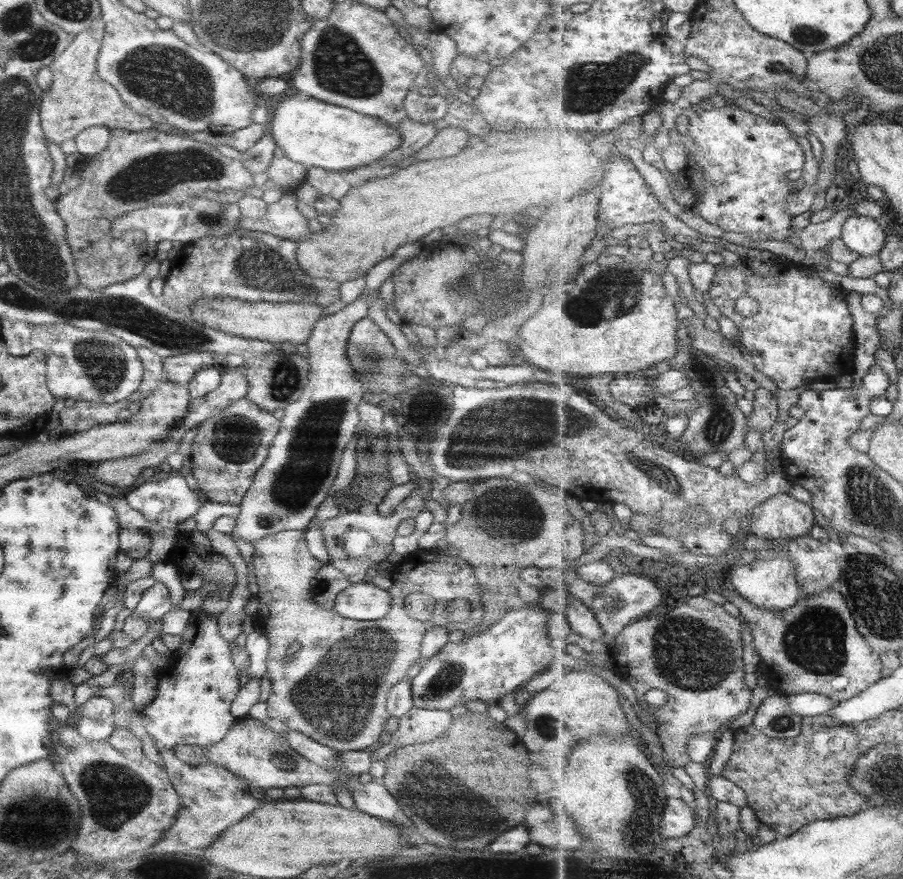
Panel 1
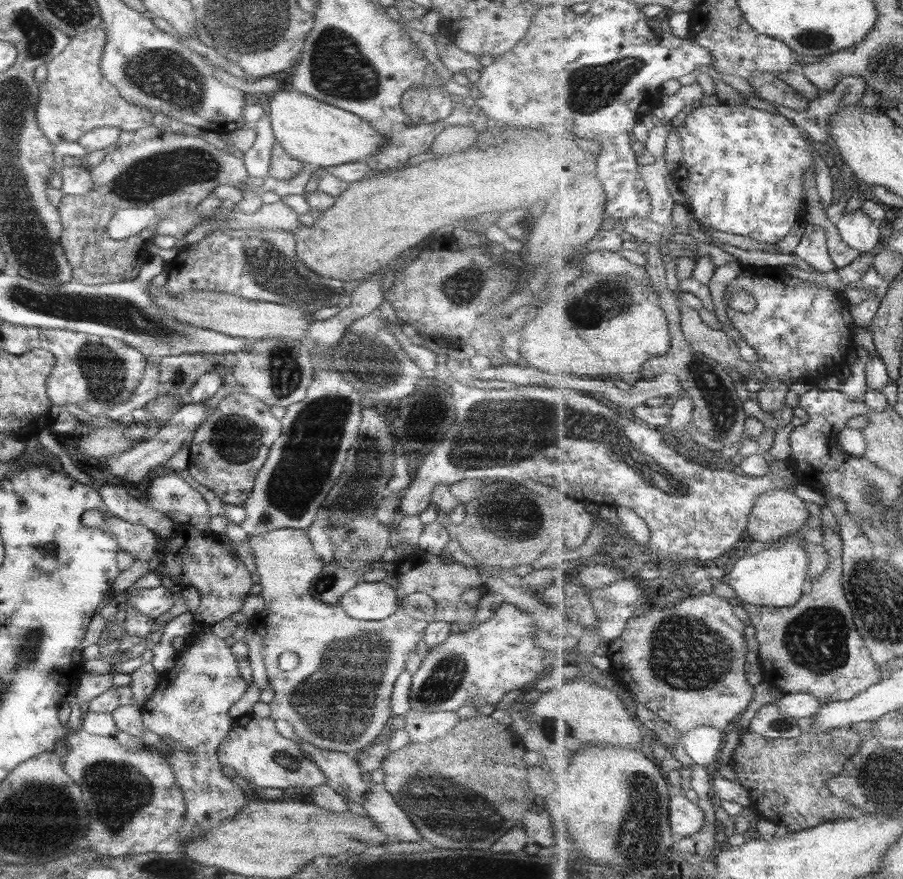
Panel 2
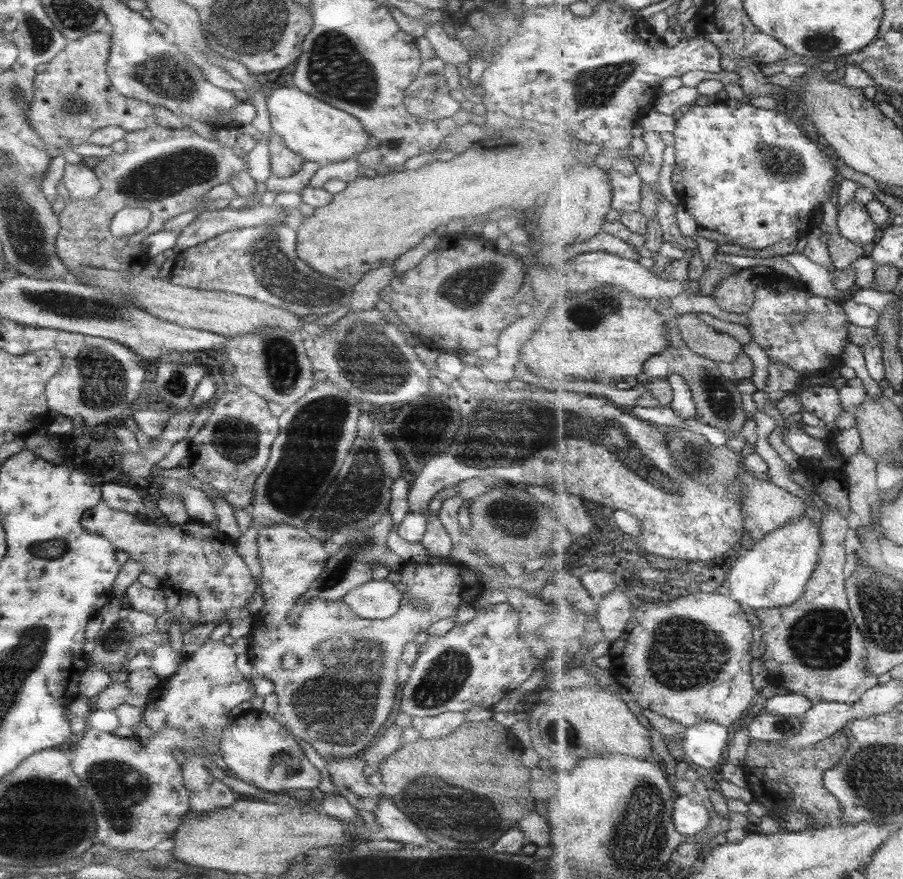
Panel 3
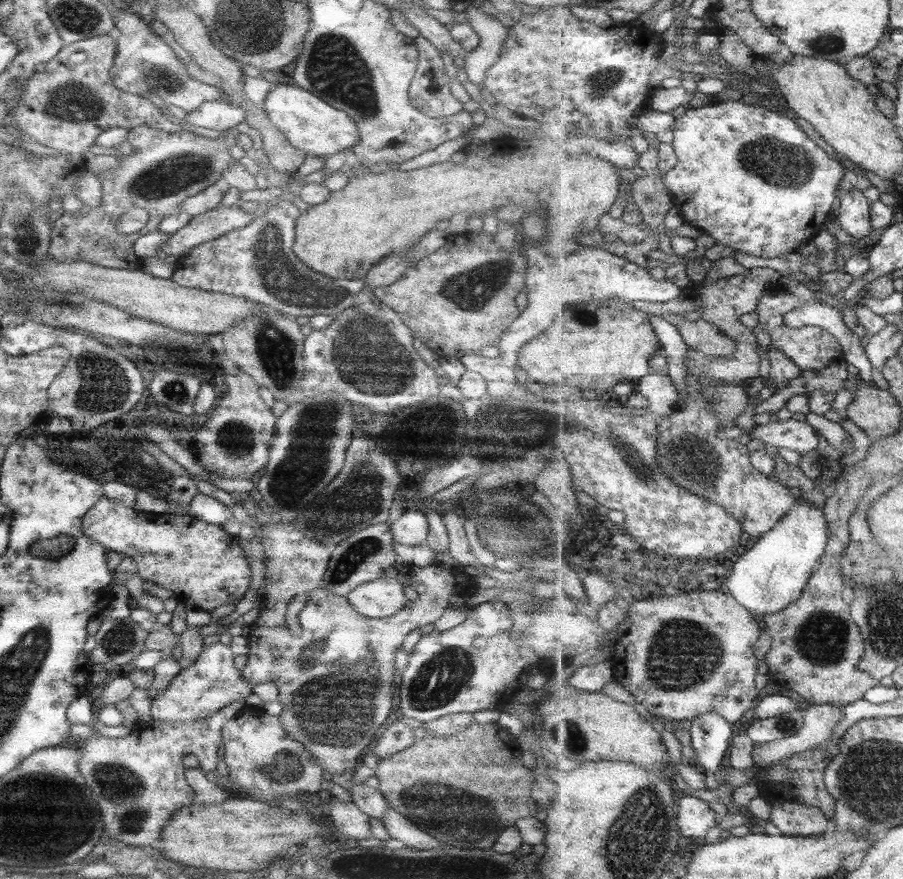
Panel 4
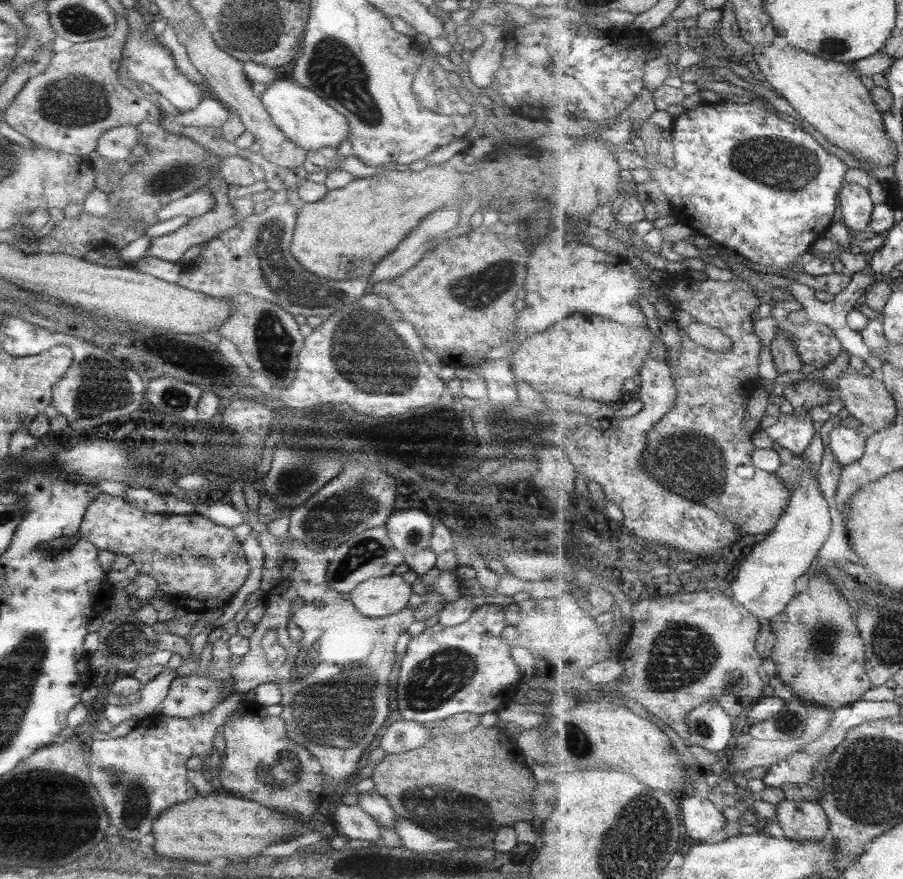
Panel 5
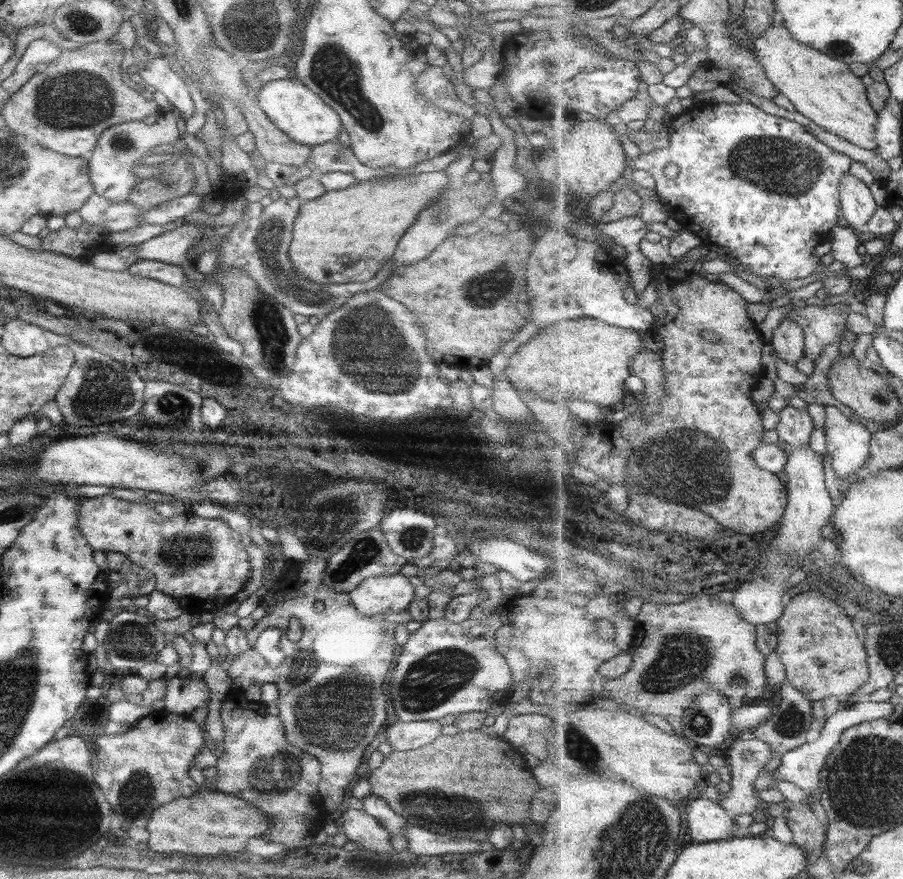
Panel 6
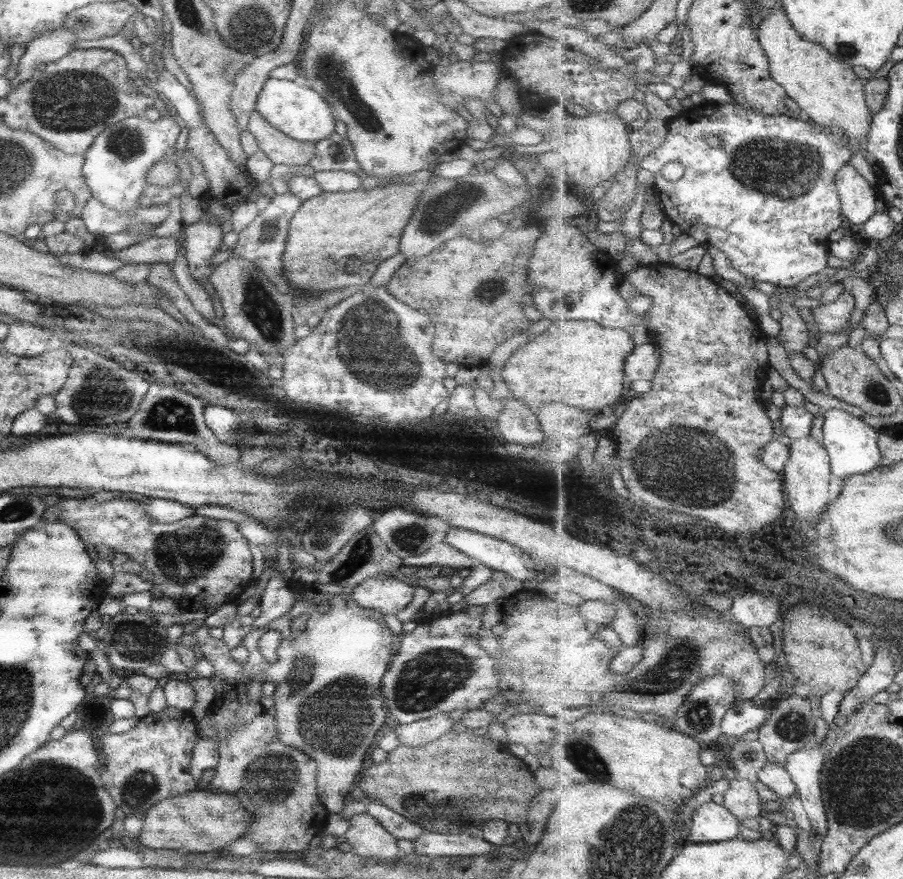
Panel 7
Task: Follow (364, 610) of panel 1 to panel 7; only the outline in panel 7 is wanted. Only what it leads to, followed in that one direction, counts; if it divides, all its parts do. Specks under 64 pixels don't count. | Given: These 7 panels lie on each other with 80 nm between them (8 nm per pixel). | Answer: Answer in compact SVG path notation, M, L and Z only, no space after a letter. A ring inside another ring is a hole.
M369 577L348 591L351 600L365 610L384 614L397 614L413 596L414 587L398 577Z

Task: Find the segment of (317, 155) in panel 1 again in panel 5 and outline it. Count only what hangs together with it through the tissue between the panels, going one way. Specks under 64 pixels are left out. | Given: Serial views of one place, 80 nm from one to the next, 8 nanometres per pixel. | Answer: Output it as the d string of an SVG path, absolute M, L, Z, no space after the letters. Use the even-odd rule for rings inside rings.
M285 77L277 78L269 83L259 98L262 107L269 115L270 121L285 135L289 142L303 150L319 150L320 148L336 148L348 140L348 124L346 118L339 114L332 106L329 106L322 98L299 86L293 80Z

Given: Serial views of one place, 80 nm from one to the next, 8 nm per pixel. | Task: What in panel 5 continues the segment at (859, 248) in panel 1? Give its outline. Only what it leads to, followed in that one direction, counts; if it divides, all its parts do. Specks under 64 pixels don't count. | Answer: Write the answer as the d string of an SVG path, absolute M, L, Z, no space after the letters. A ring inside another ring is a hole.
M845 182L840 190L840 212L850 230L867 231L872 224L875 205L867 187L860 184Z

